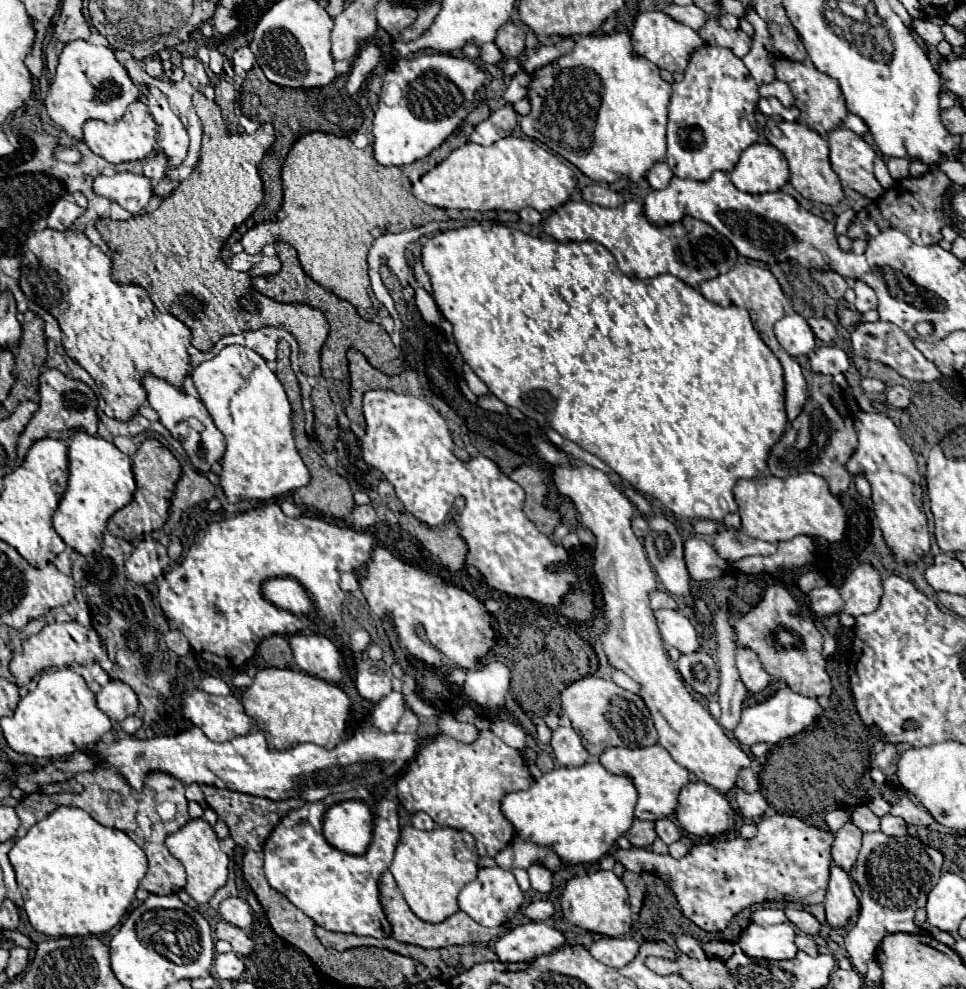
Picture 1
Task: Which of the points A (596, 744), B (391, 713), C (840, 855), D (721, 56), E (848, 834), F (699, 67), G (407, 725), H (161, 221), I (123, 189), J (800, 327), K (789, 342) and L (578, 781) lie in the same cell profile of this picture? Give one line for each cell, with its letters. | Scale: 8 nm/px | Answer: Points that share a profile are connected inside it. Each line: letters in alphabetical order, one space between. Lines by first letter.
A
B
C E
D F
G
H
I
J K
L

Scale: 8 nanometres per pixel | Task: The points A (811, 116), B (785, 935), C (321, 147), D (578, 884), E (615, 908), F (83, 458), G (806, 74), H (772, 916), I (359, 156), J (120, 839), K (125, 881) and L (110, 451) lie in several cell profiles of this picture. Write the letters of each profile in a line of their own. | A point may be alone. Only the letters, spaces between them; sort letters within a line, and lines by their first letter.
A G
B
C I
D E
F L
H
J K

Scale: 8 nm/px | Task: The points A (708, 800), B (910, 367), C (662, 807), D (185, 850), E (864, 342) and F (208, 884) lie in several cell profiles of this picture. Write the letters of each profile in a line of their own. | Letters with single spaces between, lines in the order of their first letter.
A
B E
C
D F

